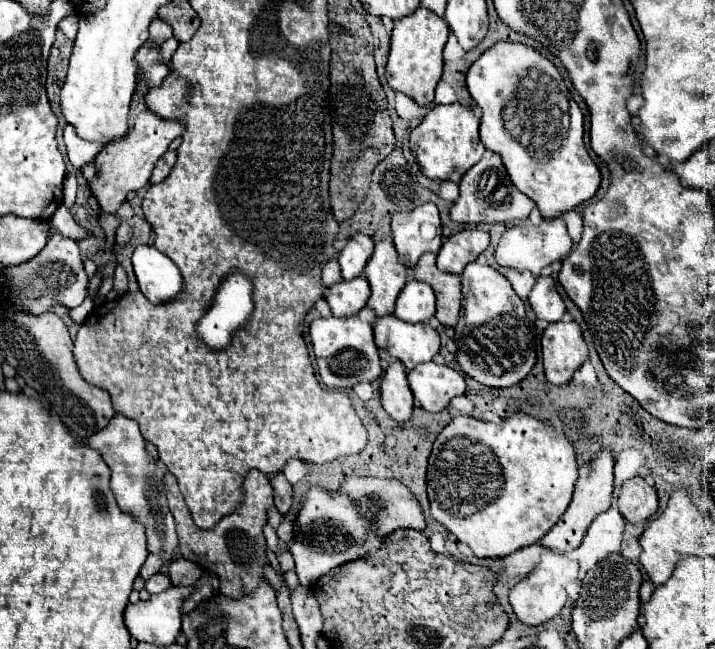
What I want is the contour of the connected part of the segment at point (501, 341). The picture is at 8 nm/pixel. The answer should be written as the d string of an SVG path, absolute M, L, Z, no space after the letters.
M478 261L466 265L462 271L462 315L458 319L458 325L454 327L454 343L458 347L456 351L456 363L460 369L470 375L474 381L488 385L488 387L510 387L522 381L530 369L536 363L536 327L526 315L524 301L514 293L512 285L506 281L504 275L500 275L496 269L488 265L480 265Z

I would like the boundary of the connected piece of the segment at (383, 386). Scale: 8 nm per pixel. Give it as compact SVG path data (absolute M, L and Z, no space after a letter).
M392 361L384 371L382 383L380 383L380 397L382 397L384 411L392 419L406 421L412 417L414 395L406 381L406 369L402 367L402 363Z

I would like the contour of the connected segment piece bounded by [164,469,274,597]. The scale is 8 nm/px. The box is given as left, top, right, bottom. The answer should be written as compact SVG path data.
M248 471L244 479L244 499L234 509L234 513L222 517L216 527L212 529L200 529L194 525L190 511L184 503L184 497L178 489L176 477L168 473L164 477L166 485L166 497L168 497L168 507L170 513L176 519L176 533L180 539L180 553L184 559L198 563L204 569L210 569L218 575L220 579L220 593L228 597L242 597L250 591L256 589L262 573L262 565L268 561L266 559L266 541L262 535L262 527L266 525L266 509L274 503L272 501L272 485L266 475L260 471Z

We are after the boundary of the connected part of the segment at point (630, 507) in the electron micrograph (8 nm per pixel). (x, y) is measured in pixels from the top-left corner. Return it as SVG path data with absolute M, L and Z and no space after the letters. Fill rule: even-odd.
M632 477L624 481L618 495L618 509L630 523L650 519L658 511L656 489L648 485L642 477Z

